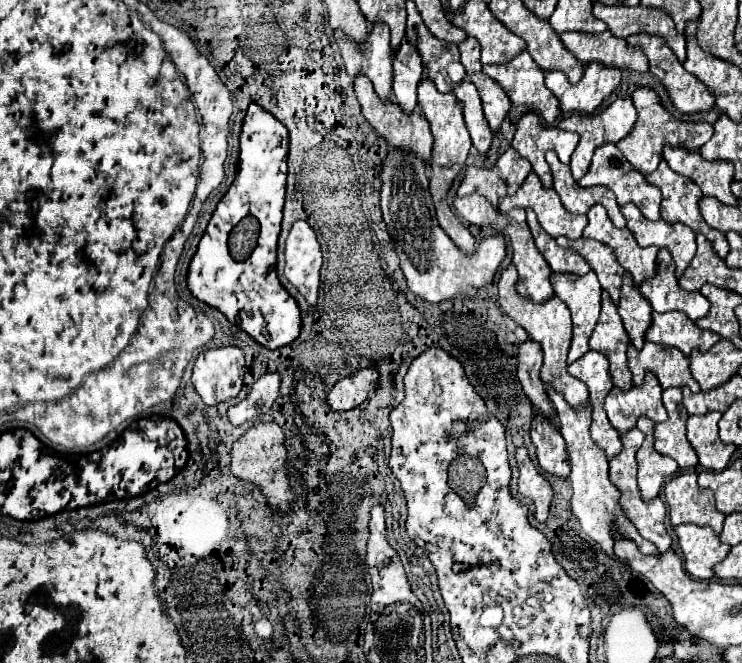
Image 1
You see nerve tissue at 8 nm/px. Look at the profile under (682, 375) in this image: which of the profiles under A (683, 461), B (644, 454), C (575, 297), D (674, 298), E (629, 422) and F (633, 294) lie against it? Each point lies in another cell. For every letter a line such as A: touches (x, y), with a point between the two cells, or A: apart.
A: touches (672, 386)
B: apart
C: apart
D: apart
E: touches (656, 380)
F: touches (636, 348)

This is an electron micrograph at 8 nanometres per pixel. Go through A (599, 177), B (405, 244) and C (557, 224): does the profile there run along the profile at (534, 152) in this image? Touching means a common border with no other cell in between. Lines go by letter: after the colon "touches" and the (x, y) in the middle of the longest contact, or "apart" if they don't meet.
A: apart
B: apart
C: touches (541, 181)

